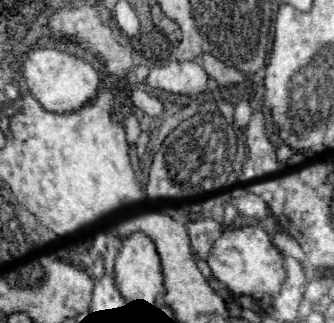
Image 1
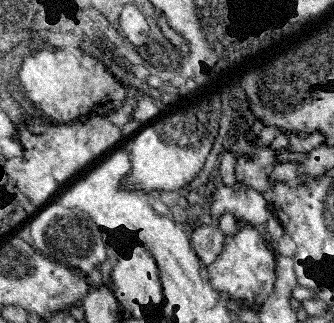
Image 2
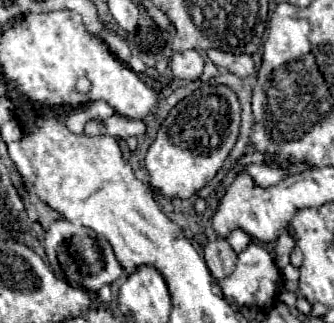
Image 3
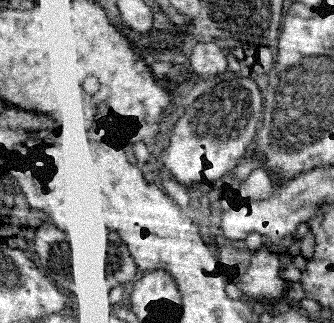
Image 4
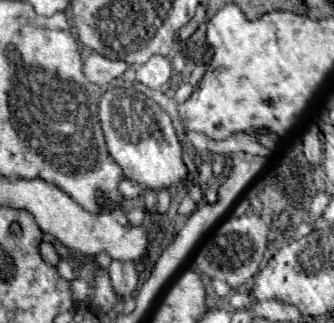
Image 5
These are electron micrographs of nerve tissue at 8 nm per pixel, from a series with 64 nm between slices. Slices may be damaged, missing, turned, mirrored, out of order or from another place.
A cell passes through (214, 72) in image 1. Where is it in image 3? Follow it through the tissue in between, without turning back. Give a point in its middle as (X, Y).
(243, 65)

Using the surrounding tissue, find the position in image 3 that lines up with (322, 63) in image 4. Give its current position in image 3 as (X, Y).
(309, 65)

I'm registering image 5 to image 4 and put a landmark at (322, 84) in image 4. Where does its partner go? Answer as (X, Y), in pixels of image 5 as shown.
(36, 95)

